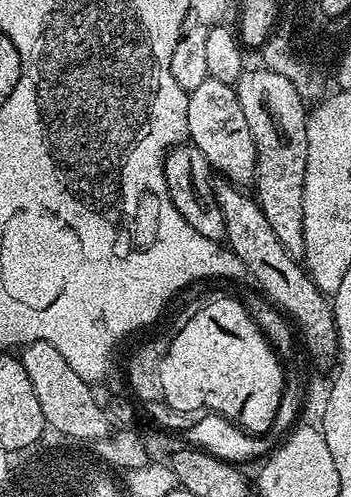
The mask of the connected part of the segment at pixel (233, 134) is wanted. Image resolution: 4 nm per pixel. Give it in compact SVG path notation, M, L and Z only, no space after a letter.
M209 78L198 86L198 90L188 93L188 140L202 150L213 173L220 175L221 172L227 183L248 186L255 181L257 160L254 137L250 134L233 85Z

